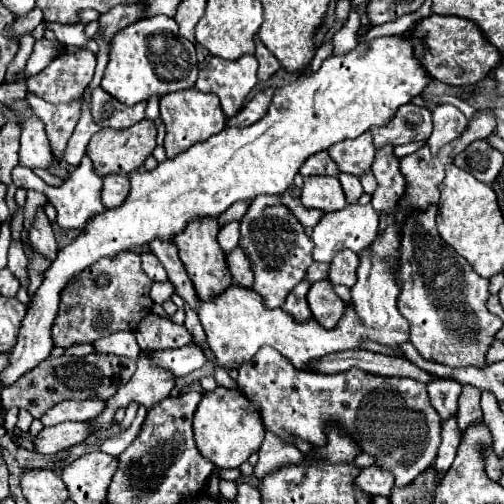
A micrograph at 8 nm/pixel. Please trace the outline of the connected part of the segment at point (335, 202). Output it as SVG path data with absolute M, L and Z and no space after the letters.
M313 175L313 177L305 177L301 203L309 209L323 209L327 213L327 211L343 209L347 205L347 197L337 177Z

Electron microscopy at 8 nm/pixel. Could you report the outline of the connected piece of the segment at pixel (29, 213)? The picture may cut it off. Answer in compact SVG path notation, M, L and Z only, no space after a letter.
M27 190L27 199L24 206L24 228L29 232L35 219L36 209L39 205L47 203L47 198L40 192Z

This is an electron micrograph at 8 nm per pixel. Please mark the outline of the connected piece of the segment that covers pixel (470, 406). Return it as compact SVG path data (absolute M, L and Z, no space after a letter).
M463 385L463 393L459 397L459 425L461 425L461 431L465 429L465 425L469 425L469 421L479 421L482 419L483 413L481 412L481 405L479 405L479 399L481 399L481 391L473 385Z

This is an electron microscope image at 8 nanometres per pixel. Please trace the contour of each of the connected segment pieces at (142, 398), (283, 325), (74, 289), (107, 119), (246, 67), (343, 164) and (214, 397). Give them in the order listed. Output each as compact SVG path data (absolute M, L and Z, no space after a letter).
M141 351L137 359L135 375L107 401L105 413L93 419L93 425L97 425L97 429L109 429L111 423L115 421L113 413L119 407L127 407L131 401L139 401L141 405L145 405L147 411L151 411L153 405L157 405L169 395L169 391L173 389L173 381L175 377L169 377L169 373L161 373L161 369L153 369L153 365L149 365L147 353Z
M393 225L393 229L387 229L381 237L377 237L373 241L373 247L369 247L363 255L361 255L361 265L357 269L357 285L351 289L351 305L347 305L345 315L341 317L341 321L337 323L337 327L333 329L325 329L321 327L315 319L297 323L287 311L283 309L269 309L265 305L265 301L261 301L261 295L255 293L253 289L245 289L239 285L231 285L229 291L221 293L221 297L217 297L217 301L201 301L199 307L199 321L207 333L207 343L213 349L217 361L227 367L227 369L237 369L239 365L243 365L245 361L253 359L253 355L263 347L269 345L273 349L277 349L283 357L287 357L297 369L307 369L307 365L311 361L319 361L321 357L329 355L329 353L337 353L337 351L347 351L347 349L363 349L365 341L373 341L391 349L399 349L403 343L409 341L409 325L405 321L405 317L401 317L399 309L397 309L397 281L393 281L393 261L397 261L397 225Z
M121 253L117 261L97 261L93 269L73 277L69 289L61 293L61 309L53 323L53 343L67 349L75 343L93 343L119 329L135 331L141 319L151 313L151 285L153 281L141 269L137 253Z
M101 87L93 91L93 119L101 127L127 129L145 117L145 101L137 105L125 105L113 95L105 93Z
M243 55L235 61L211 57L207 67L199 73L195 87L203 93L215 93L227 117L233 117L243 105L245 97L257 83L257 59Z
M371 131L359 135L357 139L341 141L329 147L329 155L339 165L339 171L361 177L365 171L371 169L371 163L375 157L375 145L373 145Z
M217 387L215 391L207 391L203 395L193 417L193 433L199 453L219 469L233 469L243 465L251 453L259 451L265 439L263 421L253 403L239 389L227 387Z

